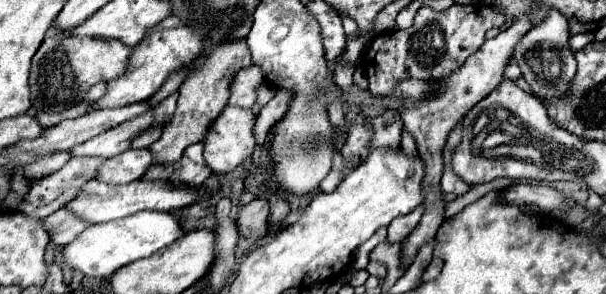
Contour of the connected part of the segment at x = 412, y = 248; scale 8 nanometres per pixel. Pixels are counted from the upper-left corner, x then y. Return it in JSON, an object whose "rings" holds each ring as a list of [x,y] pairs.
{"rings":[[[518,17],[514,19],[514,23],[502,31],[498,37],[486,41],[478,51],[476,55],[468,57],[468,61],[452,75],[452,77],[446,77],[446,91],[440,93],[440,95],[434,95],[434,97],[428,97],[424,101],[418,101],[418,103],[406,103],[406,107],[402,111],[398,111],[398,115],[402,117],[404,121],[404,127],[406,131],[414,137],[416,145],[418,145],[418,155],[420,159],[424,161],[424,215],[418,223],[418,227],[406,237],[406,241],[402,243],[404,249],[402,249],[402,263],[404,267],[408,267],[412,263],[412,259],[416,257],[418,249],[428,243],[430,239],[436,237],[436,231],[438,227],[442,225],[444,221],[444,207],[446,207],[446,201],[442,197],[442,189],[440,189],[440,179],[442,179],[442,169],[444,169],[444,159],[442,159],[442,149],[446,145],[446,139],[448,139],[448,133],[454,129],[454,125],[478,103],[482,101],[484,95],[488,95],[492,89],[496,89],[502,81],[502,73],[508,65],[508,61],[512,59],[512,51],[514,51],[514,45],[516,41],[520,41],[524,37],[524,33],[532,27],[532,23],[528,21],[528,17]]]}

